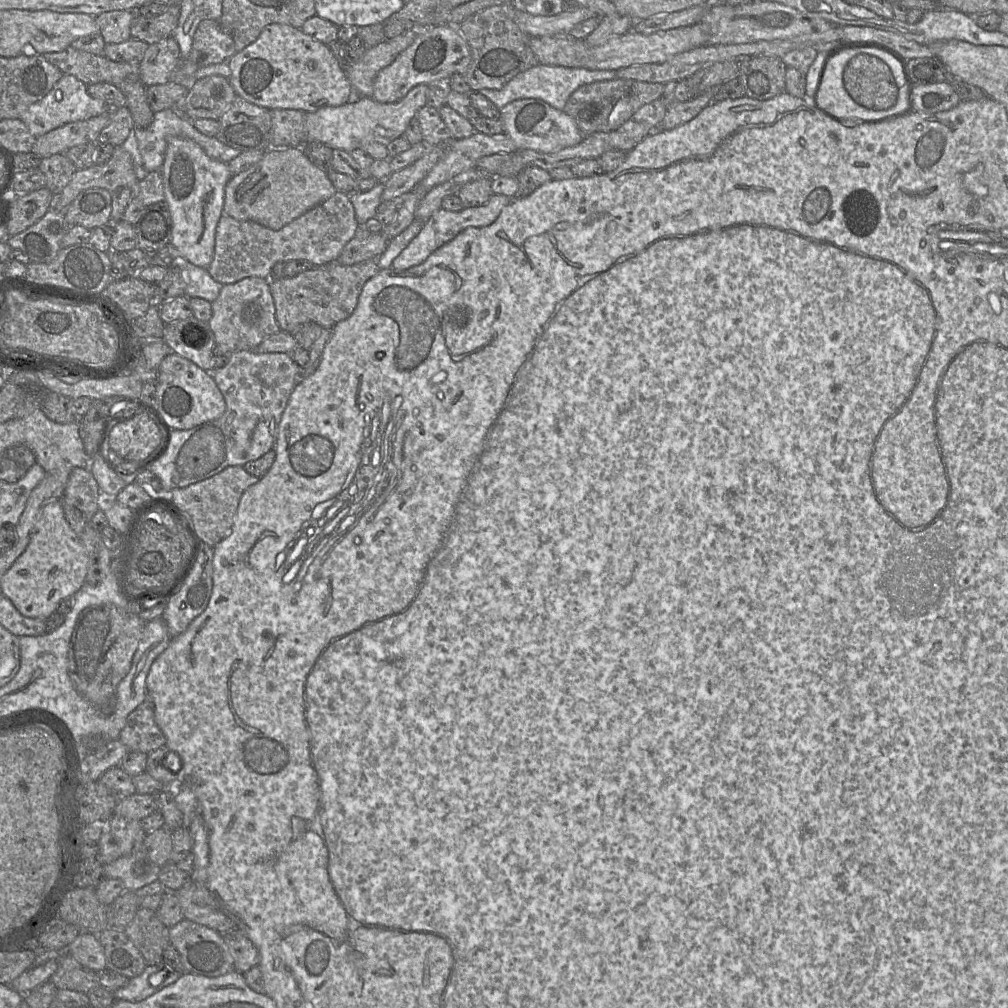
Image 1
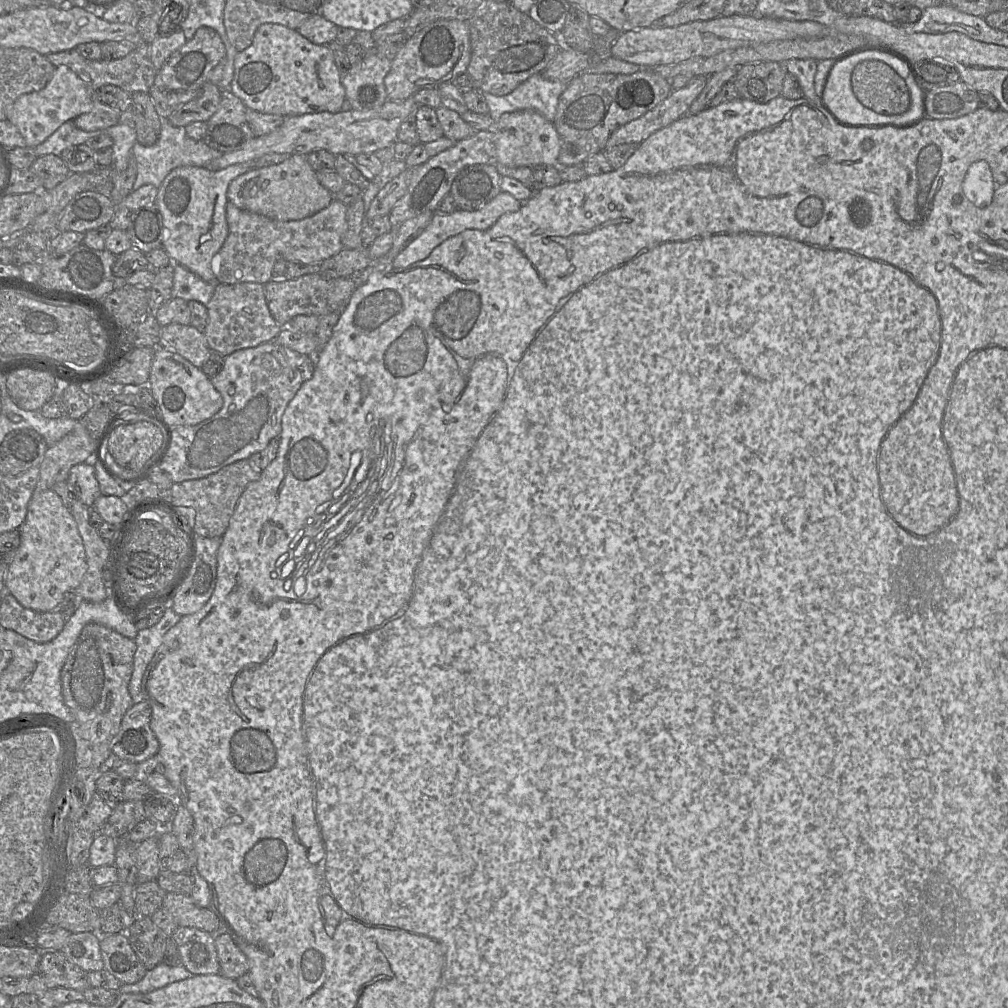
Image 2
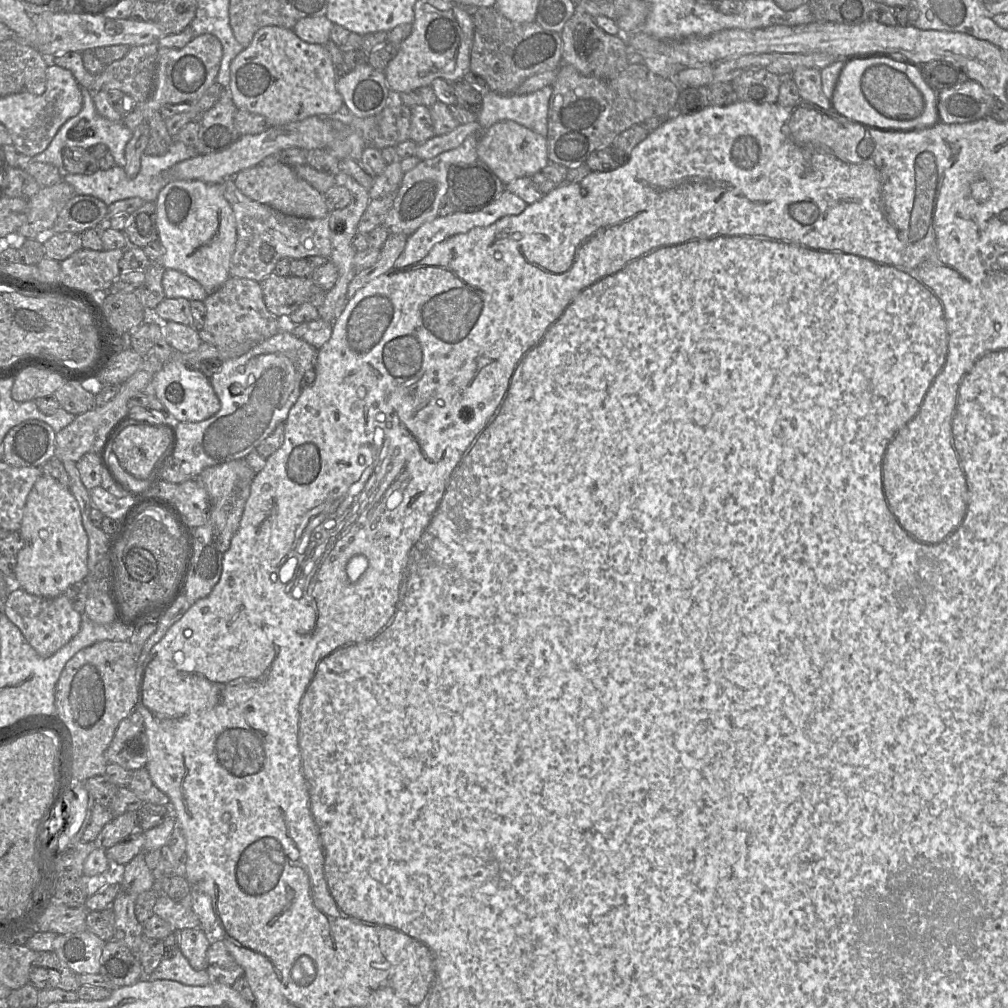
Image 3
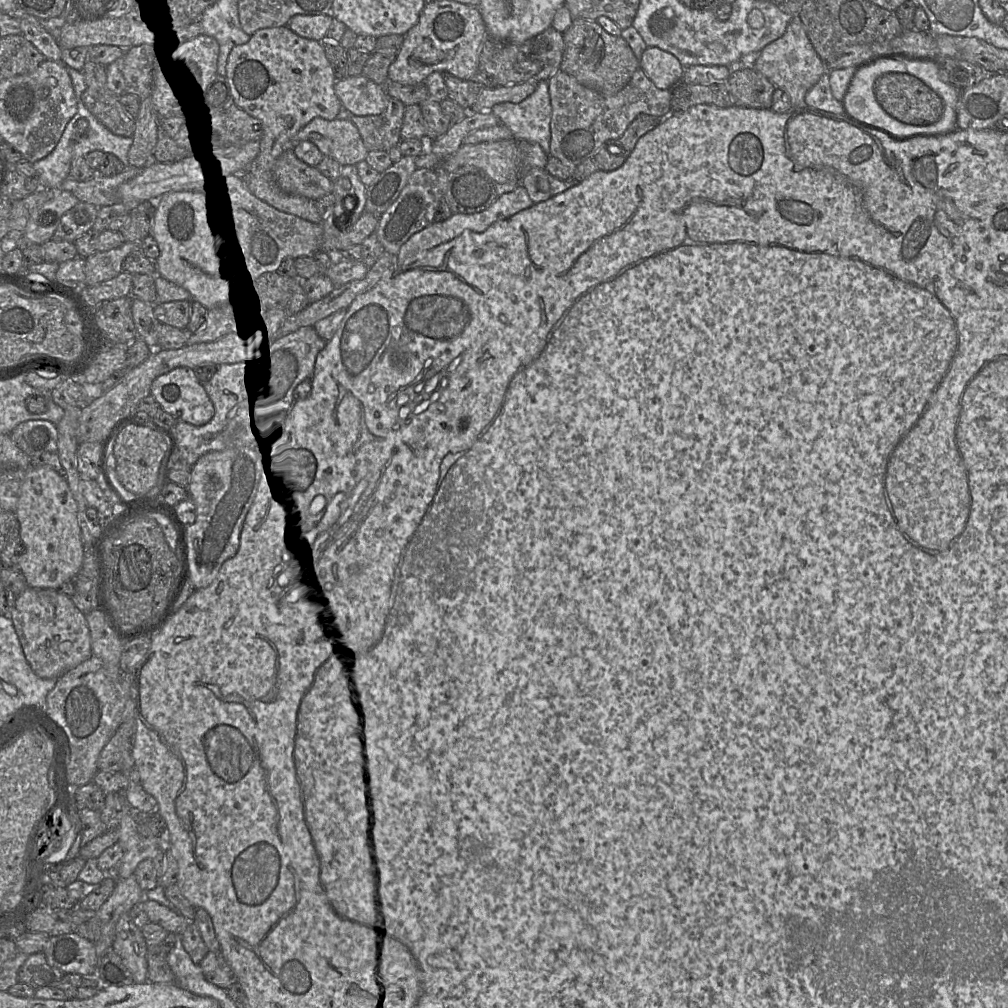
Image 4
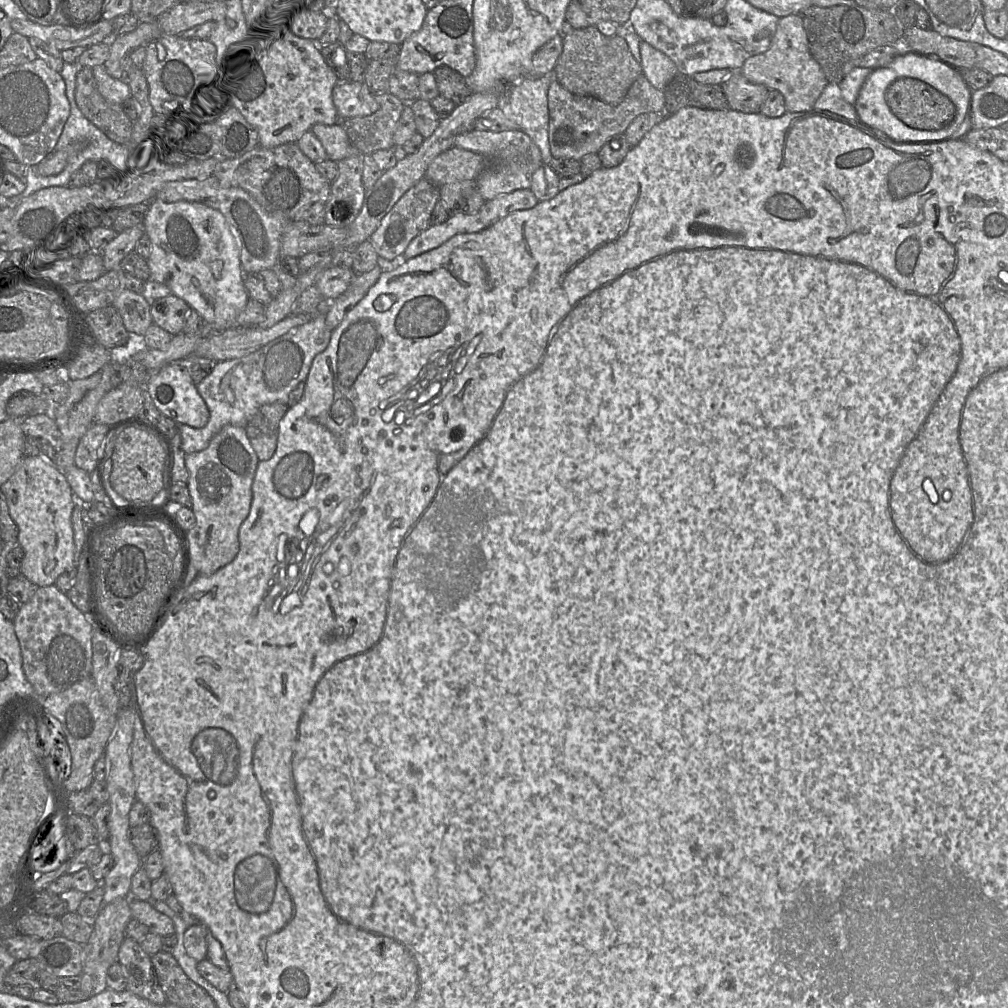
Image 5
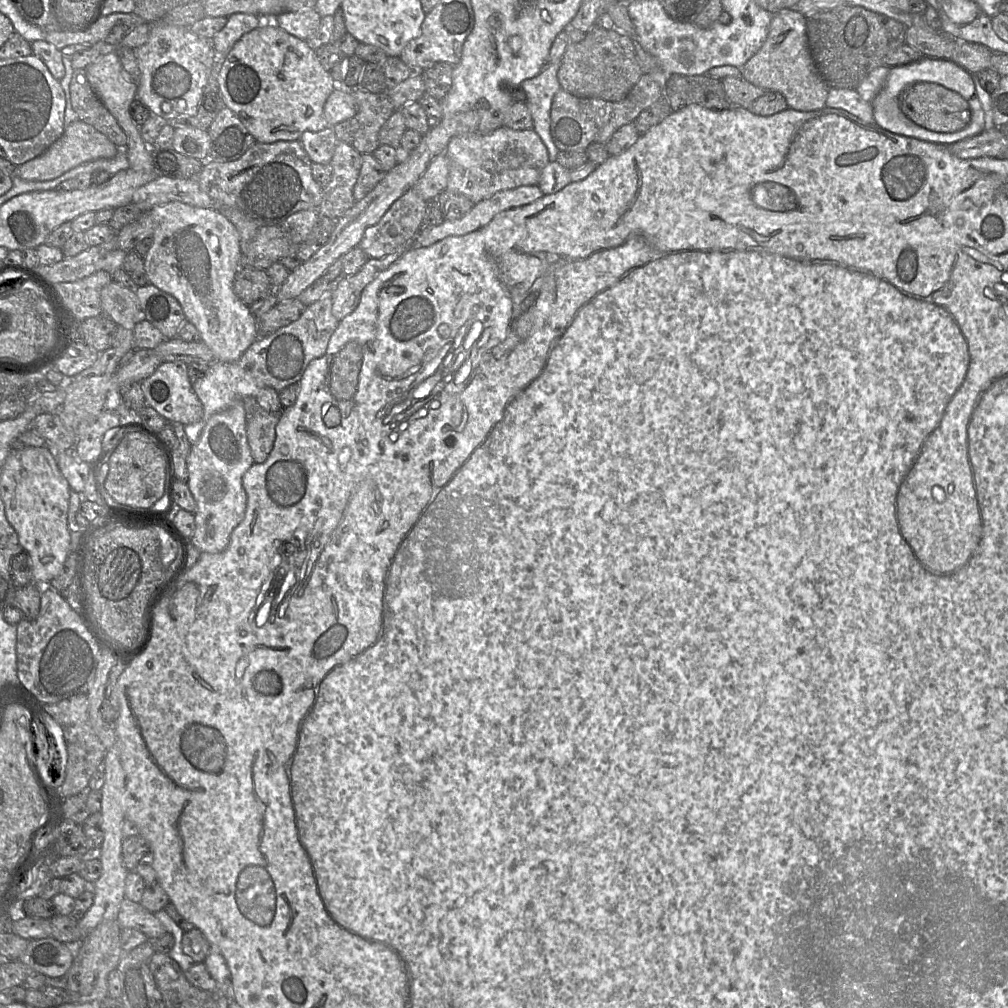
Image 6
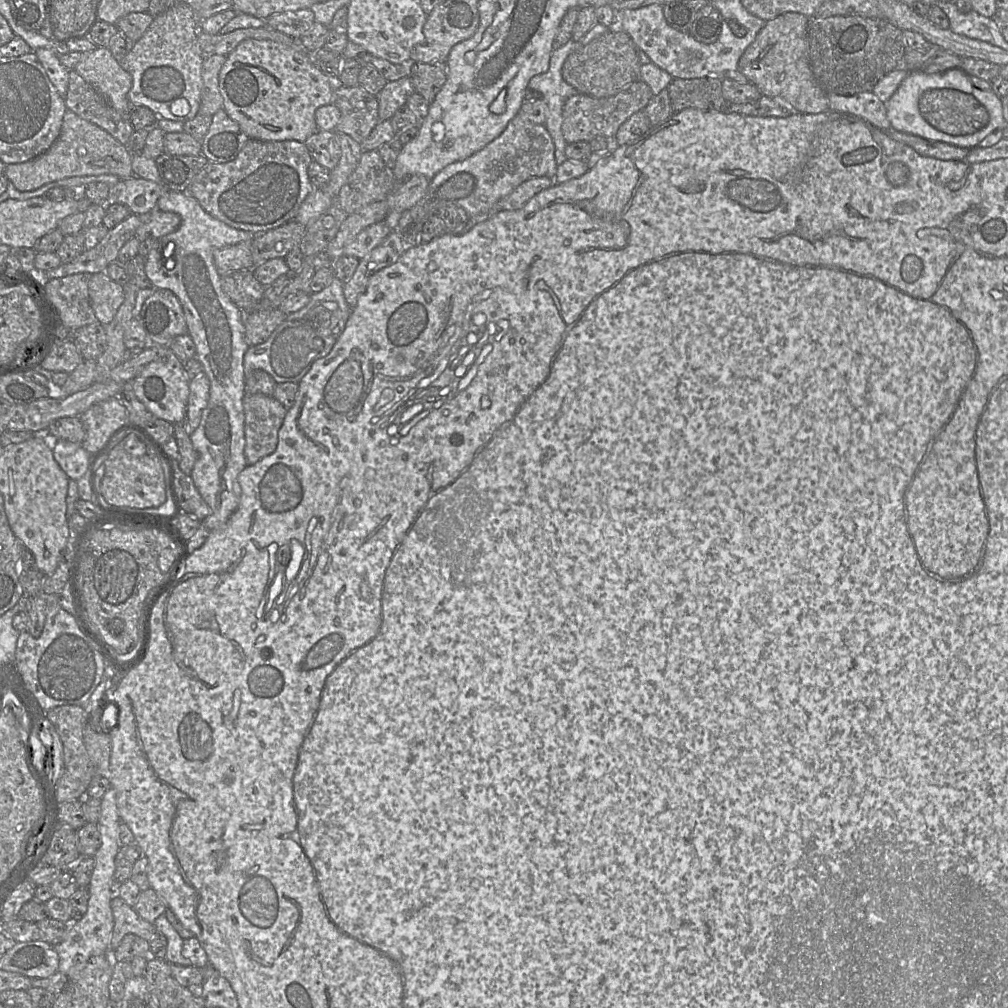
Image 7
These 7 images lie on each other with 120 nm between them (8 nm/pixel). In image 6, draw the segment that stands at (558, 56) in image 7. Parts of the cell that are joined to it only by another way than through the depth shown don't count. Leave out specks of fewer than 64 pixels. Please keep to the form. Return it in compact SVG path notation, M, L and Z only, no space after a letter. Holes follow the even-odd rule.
M561 59L547 62L537 76L524 80L520 86L526 93L525 103L533 119L533 130L546 146L550 161L556 161L559 152L551 138L550 113L553 97L561 89L557 78L560 65Z

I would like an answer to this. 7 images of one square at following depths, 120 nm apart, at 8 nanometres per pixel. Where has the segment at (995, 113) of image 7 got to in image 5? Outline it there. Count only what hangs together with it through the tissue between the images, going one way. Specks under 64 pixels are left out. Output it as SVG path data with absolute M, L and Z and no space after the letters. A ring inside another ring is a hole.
M910 54L873 70L862 85L854 107L860 123L884 133L895 142L961 139L972 129L972 93L961 70L937 58Z

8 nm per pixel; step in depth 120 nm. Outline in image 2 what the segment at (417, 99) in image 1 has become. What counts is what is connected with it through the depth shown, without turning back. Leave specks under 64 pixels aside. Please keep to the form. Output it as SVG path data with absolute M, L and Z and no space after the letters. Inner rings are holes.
M409 97L403 101L386 101L380 107L369 110L351 109L346 112L317 112L285 117L283 124L270 134L254 137L243 149L224 153L204 167L210 171L219 171L272 153L308 155L317 150L326 150L333 155L374 153L397 142L400 125L417 107L413 97Z

